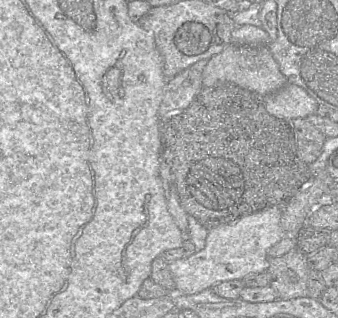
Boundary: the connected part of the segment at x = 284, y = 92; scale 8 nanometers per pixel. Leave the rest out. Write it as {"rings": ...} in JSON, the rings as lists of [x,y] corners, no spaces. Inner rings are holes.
{"rings":[[[290,83],[262,100],[266,111],[281,120],[304,119],[315,115],[319,106],[305,89]]]}

